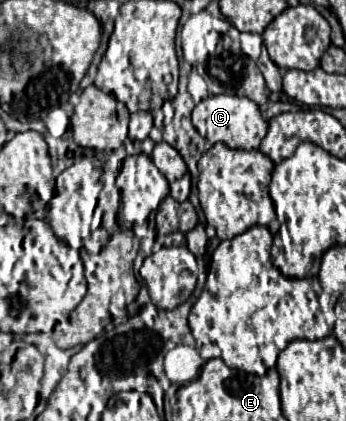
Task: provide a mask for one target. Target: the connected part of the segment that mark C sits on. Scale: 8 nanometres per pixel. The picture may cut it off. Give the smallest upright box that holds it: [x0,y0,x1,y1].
[192,94,268,150]

